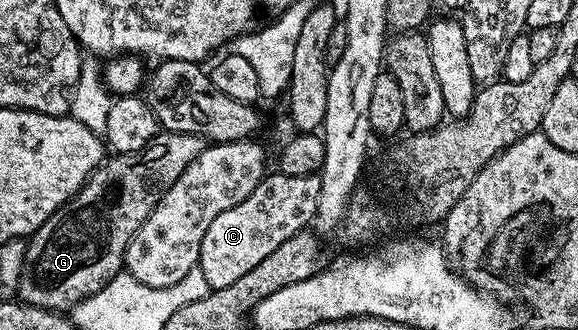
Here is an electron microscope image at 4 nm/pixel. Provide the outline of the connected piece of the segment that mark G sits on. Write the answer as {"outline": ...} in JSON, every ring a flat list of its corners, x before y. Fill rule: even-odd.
{"outline":[[160,130,158,135,145,145,145,149,137,149,137,153,115,153,104,158,86,181,83,188,74,195,70,203,62,209,53,212,48,219,30,236,25,253,25,265,21,269,18,298,24,303,40,307,46,311,70,312,81,301,93,297,113,277,124,270,123,258,127,252,129,241,135,231,153,213,157,201,185,173,185,169,208,146,206,139,190,135,189,133,173,133]]}

